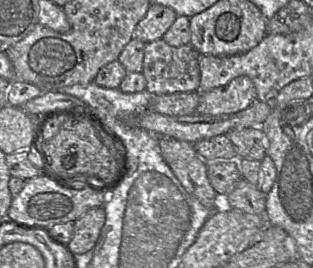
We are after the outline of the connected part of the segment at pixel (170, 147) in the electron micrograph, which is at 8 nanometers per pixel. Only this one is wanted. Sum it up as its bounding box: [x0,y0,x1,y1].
[159,136,217,211]

